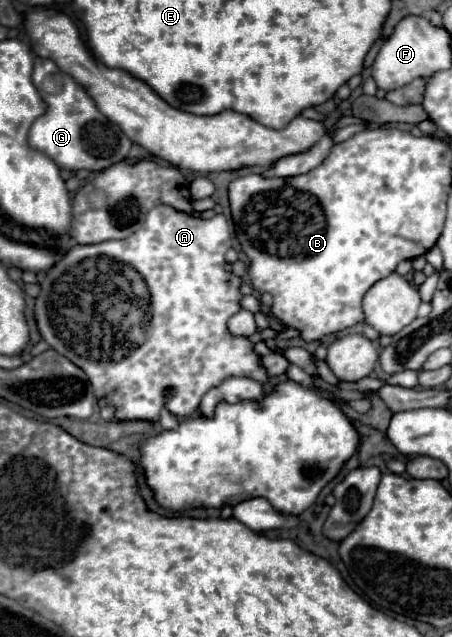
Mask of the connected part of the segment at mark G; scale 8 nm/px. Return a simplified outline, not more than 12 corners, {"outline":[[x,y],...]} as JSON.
{"outline":[[51,59],[33,83],[49,105],[29,145],[61,169],[97,173],[131,139]]}

